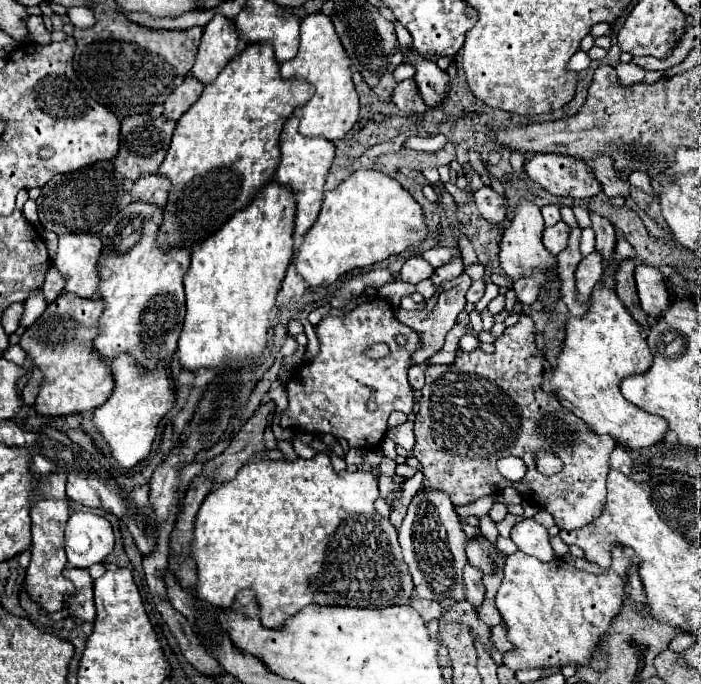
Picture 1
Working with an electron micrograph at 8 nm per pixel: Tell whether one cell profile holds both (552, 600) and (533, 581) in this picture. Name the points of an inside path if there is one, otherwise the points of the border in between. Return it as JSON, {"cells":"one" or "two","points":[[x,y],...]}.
{"cells":"one","points":[[547,586]]}

